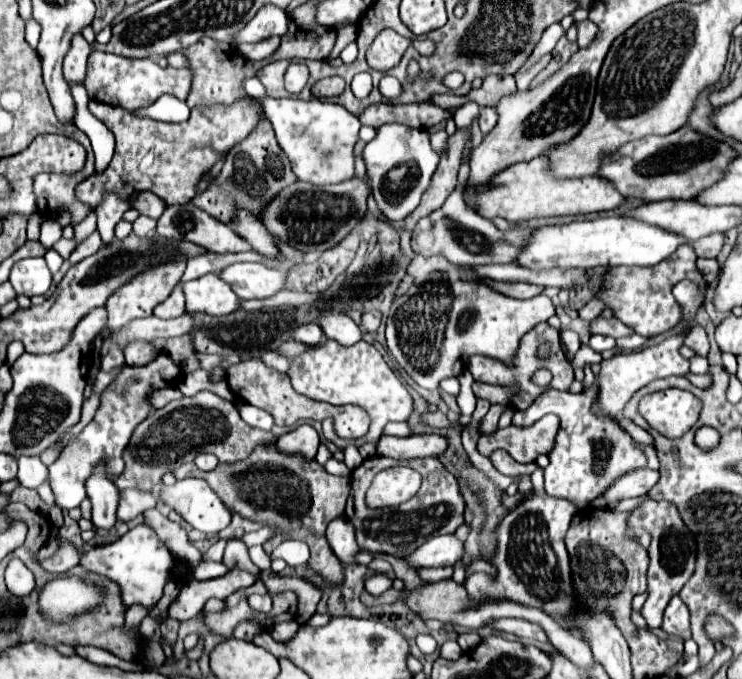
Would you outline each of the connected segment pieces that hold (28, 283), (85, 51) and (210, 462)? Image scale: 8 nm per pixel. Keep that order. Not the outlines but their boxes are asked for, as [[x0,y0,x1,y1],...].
[[9,258,51,298],[63,34,91,86],[195,454,217,472]]

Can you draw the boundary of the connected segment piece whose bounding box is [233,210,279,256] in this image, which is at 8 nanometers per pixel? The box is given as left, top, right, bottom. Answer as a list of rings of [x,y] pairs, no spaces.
[[[245,210],[239,212],[233,226],[235,226],[235,232],[239,236],[243,236],[253,246],[255,252],[265,254],[265,256],[277,256],[279,254],[279,250],[277,250],[275,242],[271,240],[267,228],[259,220],[255,220],[251,212],[245,212]]]

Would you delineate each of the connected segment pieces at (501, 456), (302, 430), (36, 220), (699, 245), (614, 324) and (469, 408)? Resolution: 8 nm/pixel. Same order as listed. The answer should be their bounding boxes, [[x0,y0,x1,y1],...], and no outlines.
[[489,450,535,476],[275,424,319,460],[27,212,45,242],[693,234,723,258],[589,316,633,338],[457,370,475,416]]

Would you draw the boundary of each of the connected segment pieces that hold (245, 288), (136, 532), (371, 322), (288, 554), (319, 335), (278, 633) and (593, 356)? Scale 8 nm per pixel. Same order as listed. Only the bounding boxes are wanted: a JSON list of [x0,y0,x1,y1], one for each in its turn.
[[221,264,285,300],[81,526,185,608],[361,312,381,334],[271,540,309,567],[295,324,325,346],[271,620,299,642],[572,345,603,368]]

